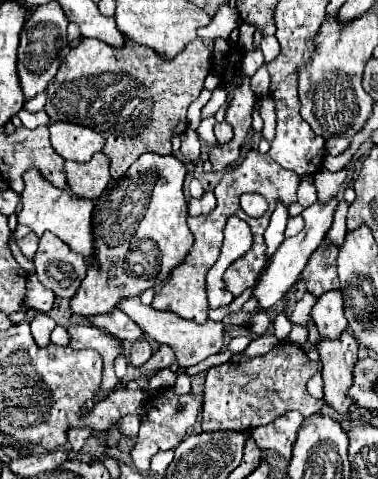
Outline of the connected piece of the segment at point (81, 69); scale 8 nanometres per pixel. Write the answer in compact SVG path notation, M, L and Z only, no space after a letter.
M83 38L83 42L69 50L63 58L57 76L47 86L47 104L45 112L51 122L75 122L81 126L89 126L99 132L107 144L103 154L109 158L111 178L121 178L127 168L145 152L155 154L171 154L171 136L181 134L187 128L187 106L199 96L203 90L203 80L211 70L211 52L205 48L201 38L189 42L175 58L163 58L149 46L139 46L127 40L123 50L115 50L105 42Z

